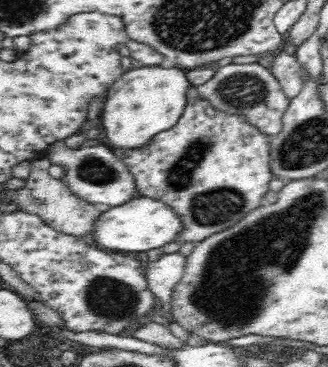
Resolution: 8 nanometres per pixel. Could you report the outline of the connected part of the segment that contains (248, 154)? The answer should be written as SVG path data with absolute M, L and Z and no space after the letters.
M194 86L187 89L185 101L184 113L178 119L177 125L153 137L148 148L123 152L122 160L136 181L138 195L168 203L185 222L181 240L199 243L209 235L239 223L249 212L265 205L263 197L270 190L271 179L275 179L271 157L272 143L271 136L253 125L246 115L215 107Z

